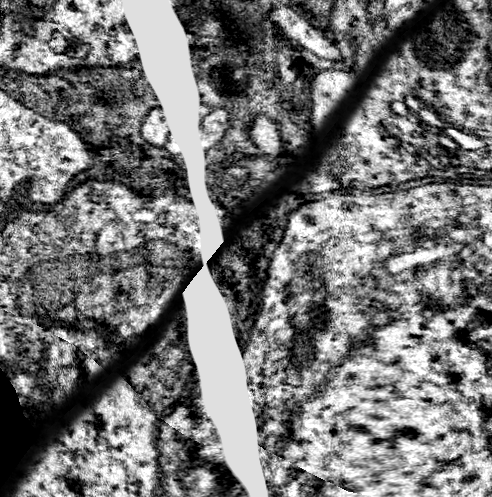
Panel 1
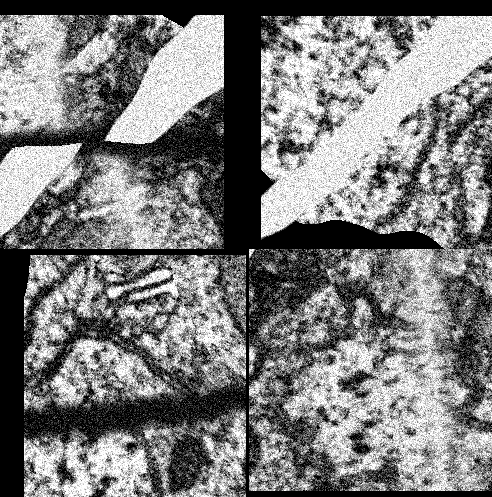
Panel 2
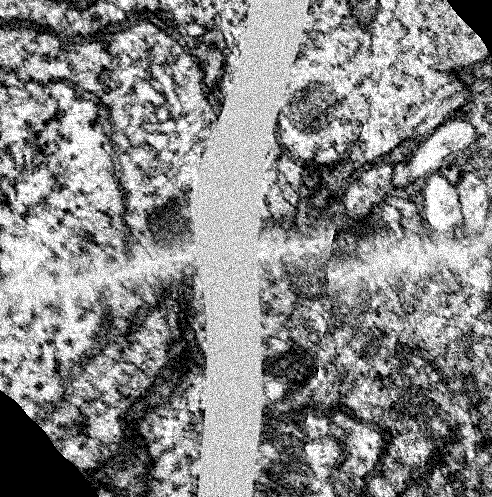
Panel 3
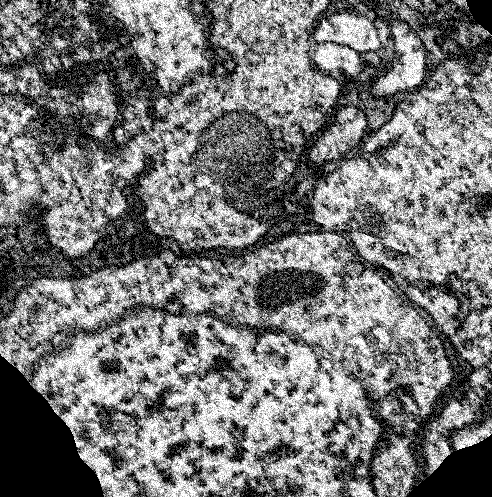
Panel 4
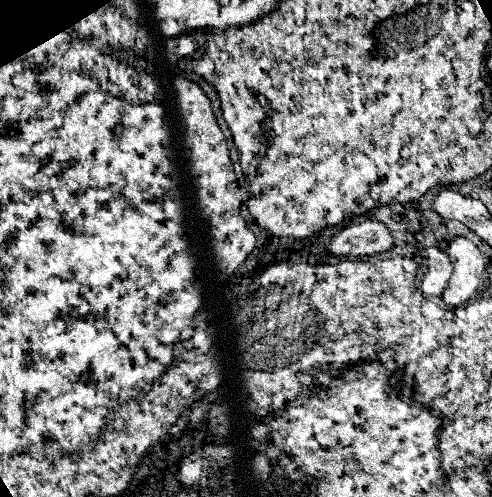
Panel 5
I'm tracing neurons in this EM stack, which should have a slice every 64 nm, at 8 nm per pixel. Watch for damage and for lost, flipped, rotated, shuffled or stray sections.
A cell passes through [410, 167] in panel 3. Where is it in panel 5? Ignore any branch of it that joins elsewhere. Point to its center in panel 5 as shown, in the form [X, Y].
[451, 205]

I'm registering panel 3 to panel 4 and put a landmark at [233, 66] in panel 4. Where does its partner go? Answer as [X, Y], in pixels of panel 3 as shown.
[400, 312]

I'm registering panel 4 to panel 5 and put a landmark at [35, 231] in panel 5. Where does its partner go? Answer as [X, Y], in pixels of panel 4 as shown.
[223, 473]

